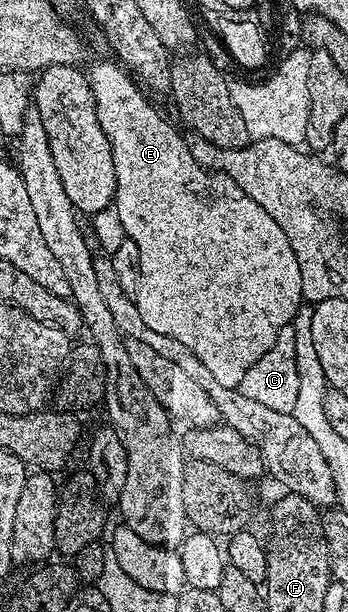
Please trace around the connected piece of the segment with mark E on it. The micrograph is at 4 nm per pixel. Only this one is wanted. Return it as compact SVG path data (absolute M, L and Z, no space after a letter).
M104 59L96 63L92 68L87 68L88 84L94 93L94 105L98 113L98 121L102 125L102 131L108 135L110 149L114 157L114 175L116 177L116 198L114 206L118 209L118 217L122 217L122 225L127 238L138 245L138 261L140 262L140 280L138 281L138 293L134 297L138 305L138 313L146 326L154 329L154 333L163 333L166 337L174 337L180 344L186 345L198 361L203 361L206 370L227 387L239 388L242 377L246 377L254 361L274 345L278 333L282 333L284 327L289 326L296 317L296 310L302 305L304 294L302 293L302 273L298 269L298 257L294 257L294 249L290 249L290 241L286 233L282 233L282 225L254 201L245 191L232 180L229 175L222 175L218 171L209 169L198 158L195 150L187 143L162 116L156 112L156 107L140 92L141 84L119 62Z

